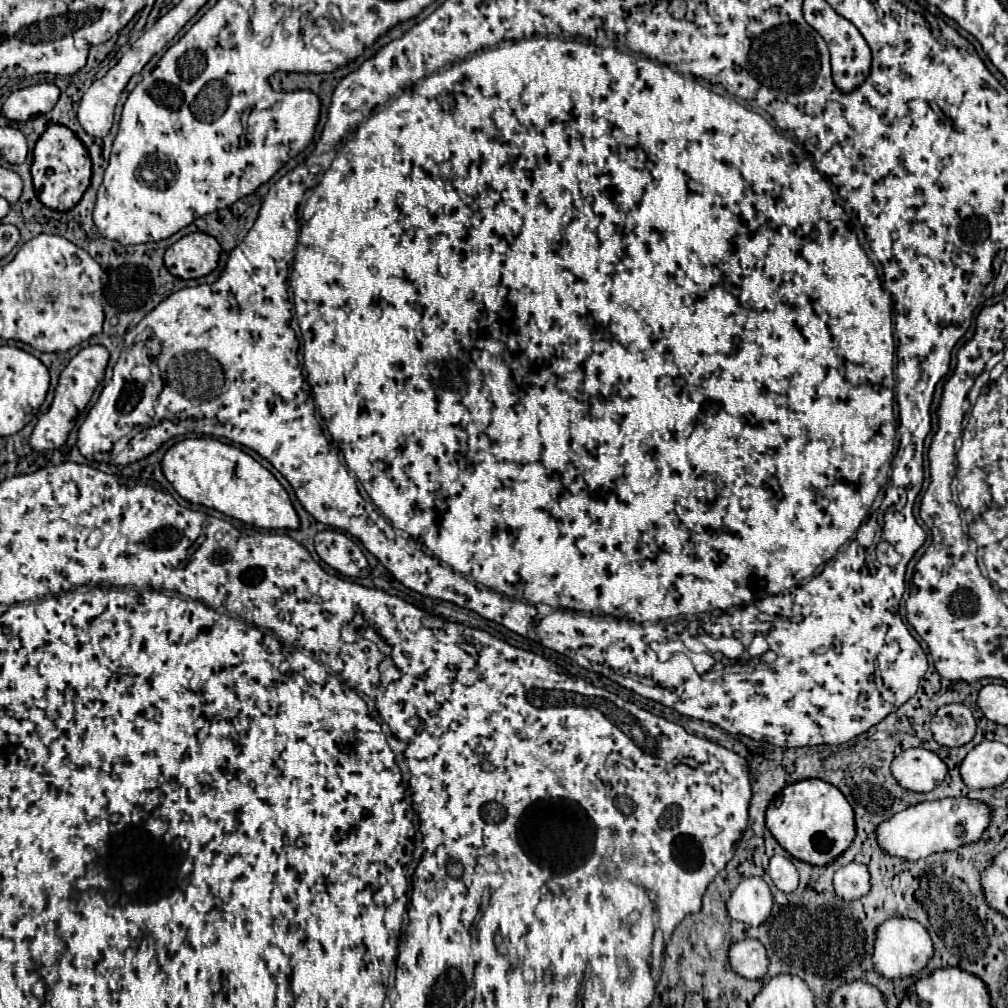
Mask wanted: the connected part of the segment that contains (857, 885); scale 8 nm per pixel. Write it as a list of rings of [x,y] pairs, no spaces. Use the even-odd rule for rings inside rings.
[[[857,862],[843,866],[841,870],[837,870],[833,878],[833,886],[837,896],[841,896],[843,900],[857,900],[865,896],[871,890],[871,876],[867,866]]]

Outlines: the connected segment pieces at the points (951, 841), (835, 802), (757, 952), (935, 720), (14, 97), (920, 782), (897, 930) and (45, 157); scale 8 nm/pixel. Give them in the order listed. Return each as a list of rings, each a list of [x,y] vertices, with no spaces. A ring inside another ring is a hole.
[[[965,796],[921,802],[909,806],[907,810],[895,814],[891,820],[883,822],[877,828],[877,842],[891,856],[919,860],[935,852],[955,850],[959,846],[977,842],[977,838],[981,838],[981,834],[987,830],[989,818],[991,818],[991,810],[989,806],[985,806],[985,802],[977,802]]]
[[[801,780],[787,786],[769,804],[767,828],[793,858],[811,866],[827,866],[851,846],[855,834],[855,814],[847,798],[833,784],[823,780]]]
[[[745,938],[741,942],[735,942],[729,950],[729,960],[733,970],[747,980],[757,980],[767,974],[769,966],[767,950],[755,938]]]
[[[947,704],[931,718],[931,732],[941,746],[963,746],[975,736],[975,718],[963,704]]]
[[[37,84],[23,90],[15,90],[3,104],[3,114],[15,122],[27,122],[37,114],[53,110],[59,100],[59,88],[55,84]]]
[[[909,748],[891,764],[895,780],[911,792],[931,792],[947,776],[947,764],[931,750]]]
[[[889,918],[879,926],[873,962],[877,966],[877,972],[883,974],[885,978],[907,978],[919,974],[927,966],[929,958],[933,958],[933,940],[917,920]]]
[[[53,124],[41,134],[41,138],[35,144],[33,154],[35,158],[31,164],[31,174],[33,174],[33,184],[35,184],[39,200],[47,208],[67,212],[81,200],[91,180],[91,158],[85,144],[69,128],[61,124]],[[47,168],[53,168],[51,176],[47,176],[45,172]]]

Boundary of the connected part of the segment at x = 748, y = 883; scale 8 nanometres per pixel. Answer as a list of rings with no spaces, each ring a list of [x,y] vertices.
[[[745,878],[727,902],[727,912],[733,920],[747,926],[763,924],[773,908],[773,894],[763,878]]]

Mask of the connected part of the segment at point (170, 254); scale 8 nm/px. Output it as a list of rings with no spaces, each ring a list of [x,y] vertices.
[[[203,232],[187,234],[165,252],[165,266],[177,278],[201,278],[217,268],[219,252],[221,246],[213,236]]]

